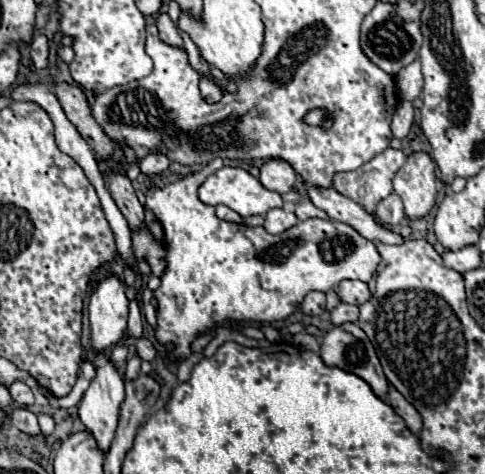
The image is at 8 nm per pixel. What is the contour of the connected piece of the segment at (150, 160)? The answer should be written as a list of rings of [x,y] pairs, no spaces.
[[[148,155],[140,161],[140,171],[146,175],[146,177],[156,177],[160,173],[166,173],[168,171],[168,165],[170,161],[164,157],[164,155]]]

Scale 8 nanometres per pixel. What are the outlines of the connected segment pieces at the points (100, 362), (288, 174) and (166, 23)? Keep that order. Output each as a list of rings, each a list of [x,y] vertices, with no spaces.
[[[90,349],[90,357],[92,357],[92,365],[96,369],[94,379],[90,381],[80,405],[78,405],[78,417],[80,421],[86,425],[88,431],[92,431],[92,435],[96,437],[98,445],[102,449],[108,449],[118,425],[118,417],[120,417],[120,405],[124,401],[124,379],[118,371],[118,367],[112,363],[110,359],[110,351],[106,349]]]
[[[268,159],[260,167],[260,183],[266,189],[284,195],[286,191],[290,191],[294,187],[296,173],[294,173],[294,169],[286,161],[282,161],[282,159]]]
[[[160,13],[158,15],[158,31],[160,31],[160,39],[168,45],[174,45],[178,49],[184,51],[184,43],[182,43],[182,37],[176,29],[176,25],[170,21],[170,17],[166,13]]]

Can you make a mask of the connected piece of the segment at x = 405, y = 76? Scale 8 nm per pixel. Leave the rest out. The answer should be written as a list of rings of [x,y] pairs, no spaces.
[[[412,61],[410,65],[406,65],[398,75],[396,75],[396,87],[402,99],[406,101],[414,101],[416,97],[422,95],[422,73],[420,73],[420,61]]]

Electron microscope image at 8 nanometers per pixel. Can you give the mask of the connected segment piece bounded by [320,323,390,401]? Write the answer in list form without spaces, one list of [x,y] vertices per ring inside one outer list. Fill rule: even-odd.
[[[344,323],[344,325],[338,325],[332,331],[328,331],[322,345],[320,345],[320,357],[330,367],[338,367],[338,369],[344,369],[348,373],[354,373],[354,375],[362,377],[370,385],[374,395],[380,397],[382,401],[386,401],[386,389],[390,387],[390,383],[384,377],[384,371],[380,367],[380,361],[376,357],[376,351],[374,351],[370,339],[366,337],[366,333],[358,325]]]

